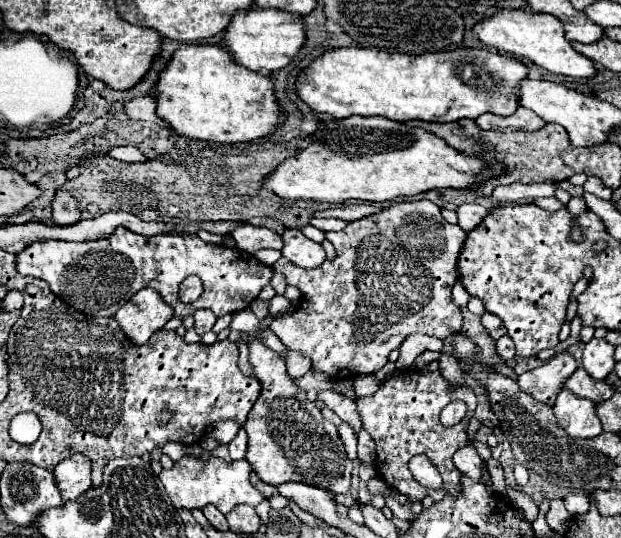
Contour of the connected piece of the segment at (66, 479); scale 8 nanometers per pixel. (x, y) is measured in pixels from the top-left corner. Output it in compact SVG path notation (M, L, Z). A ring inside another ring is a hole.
M83 454L65 458L53 468L53 474L63 502L77 500L85 490L91 488L91 462Z

